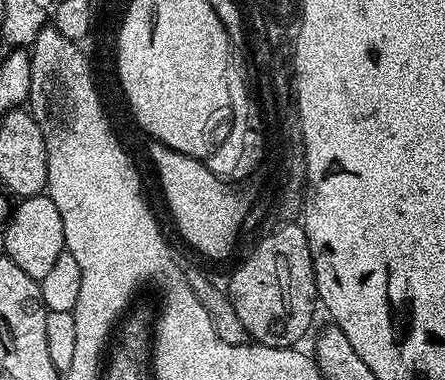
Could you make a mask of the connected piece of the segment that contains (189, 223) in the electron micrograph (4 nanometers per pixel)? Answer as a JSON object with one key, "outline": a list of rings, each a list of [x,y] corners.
{"outline":[[[151,140],[146,150],[148,159],[158,161],[160,175],[164,177],[166,193],[170,199],[172,222],[175,223],[181,237],[188,243],[191,250],[204,255],[224,255],[234,239],[238,223],[252,201],[260,179],[252,177],[250,183],[244,183],[232,191],[230,187],[216,181],[216,175],[211,166],[203,160],[184,155],[159,141]]]}

